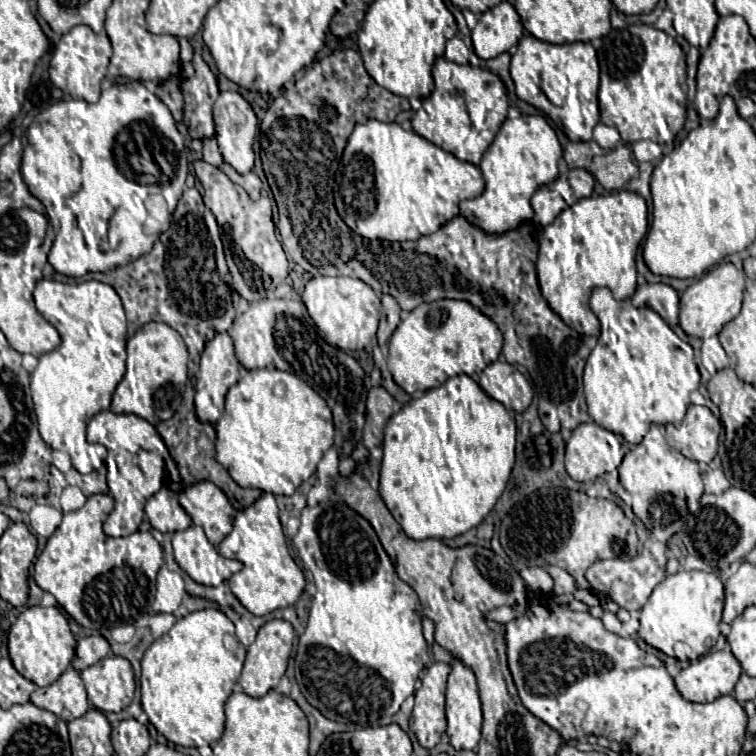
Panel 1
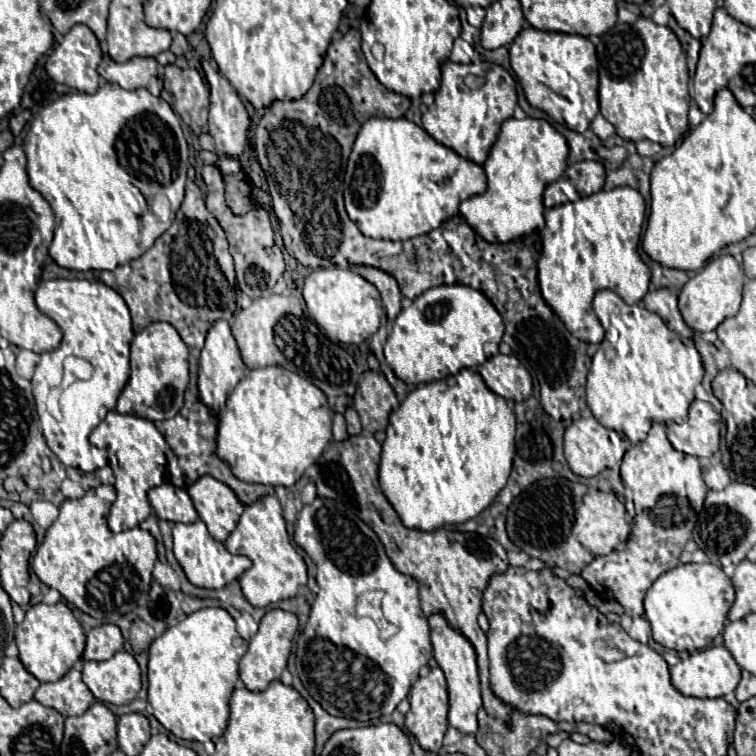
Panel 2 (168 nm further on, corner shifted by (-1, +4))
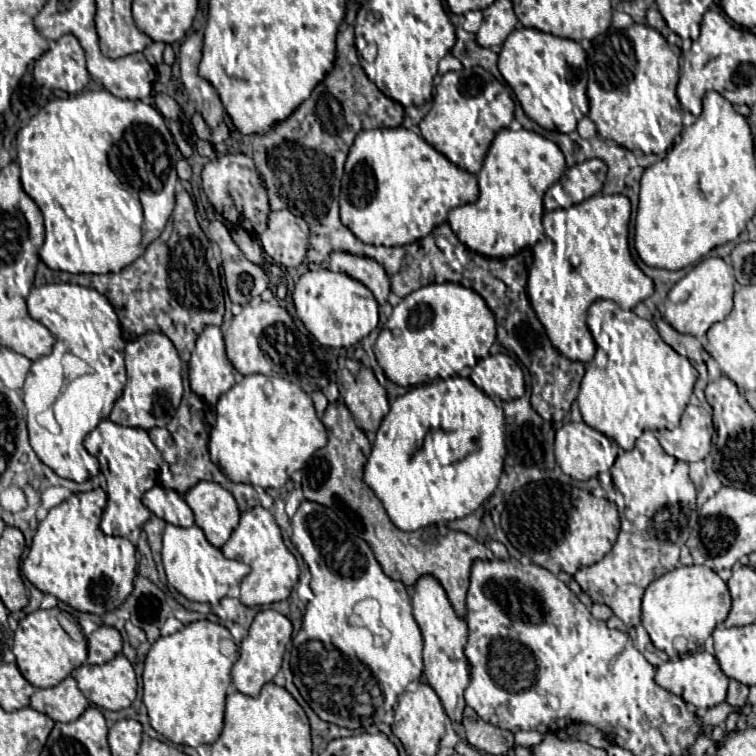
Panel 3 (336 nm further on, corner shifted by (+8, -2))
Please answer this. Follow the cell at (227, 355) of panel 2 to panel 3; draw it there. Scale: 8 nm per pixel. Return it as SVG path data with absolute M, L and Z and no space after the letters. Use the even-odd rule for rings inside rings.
M206 326L202 330L202 334L196 340L196 348L192 350L192 358L190 358L190 388L204 398L208 404L216 404L218 398L230 390L230 386L234 386L234 368L226 356L224 350L224 340L222 340L222 332L218 326Z

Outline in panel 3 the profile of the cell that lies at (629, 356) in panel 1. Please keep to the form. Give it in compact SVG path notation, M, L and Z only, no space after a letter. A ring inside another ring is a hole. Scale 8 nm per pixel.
M596 300L588 308L586 323L594 336L596 353L586 365L578 392L584 422L602 430L624 450L632 450L634 440L646 430L677 429L698 378L690 360L670 348L650 320L622 310L616 302Z

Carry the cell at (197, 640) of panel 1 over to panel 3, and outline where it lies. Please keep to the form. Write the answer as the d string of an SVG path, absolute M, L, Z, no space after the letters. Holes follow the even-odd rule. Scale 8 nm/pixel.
M198 620L184 630L158 638L144 662L144 704L152 728L174 744L212 744L224 726L224 700L230 670L239 657L232 636L222 624Z

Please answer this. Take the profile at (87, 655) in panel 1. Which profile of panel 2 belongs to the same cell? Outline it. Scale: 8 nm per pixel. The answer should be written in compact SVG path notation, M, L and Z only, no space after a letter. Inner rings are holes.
M101 624L87 632L83 660L109 660L119 650L123 650L121 630L113 624Z

